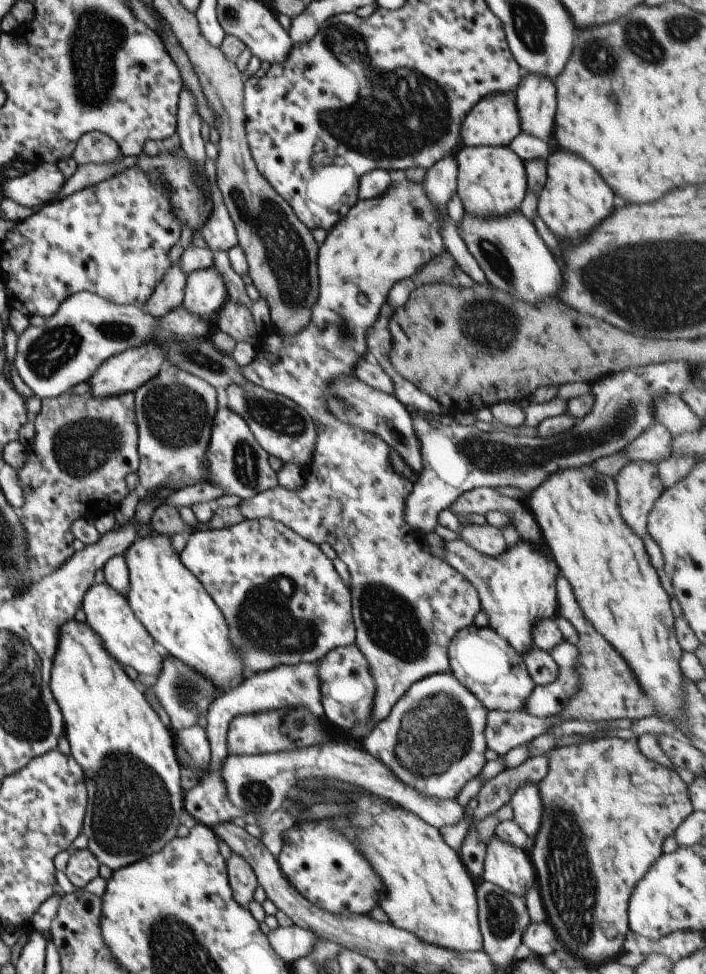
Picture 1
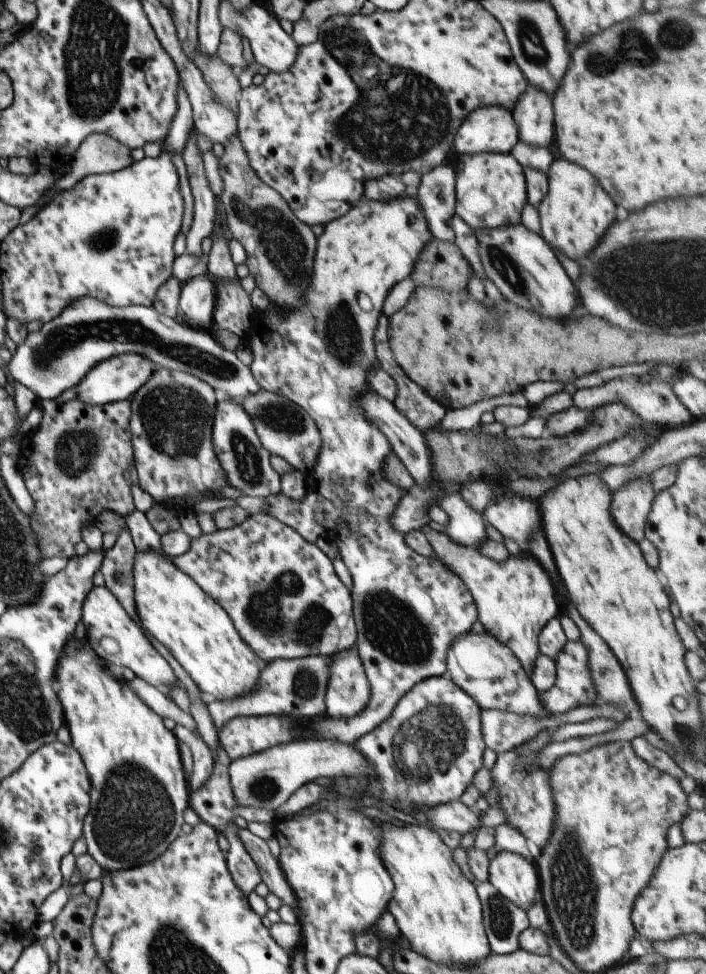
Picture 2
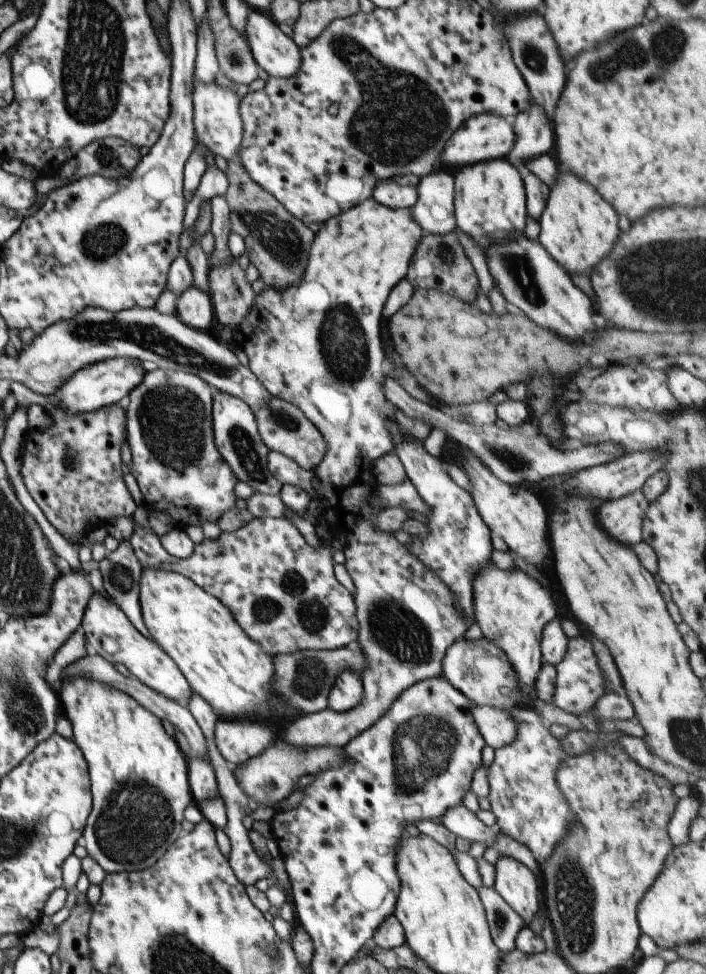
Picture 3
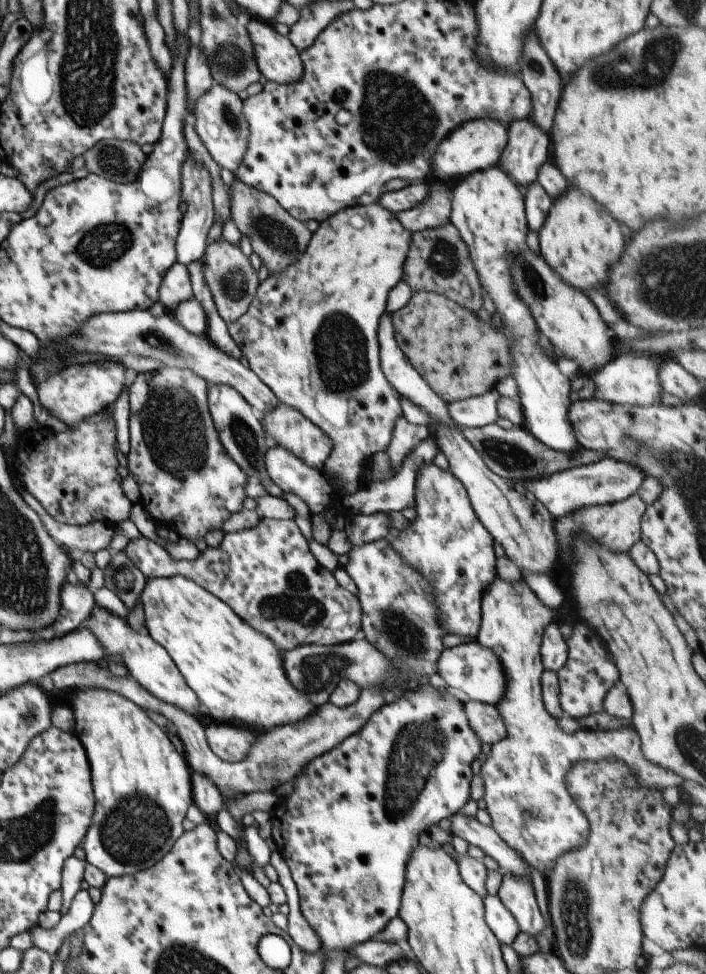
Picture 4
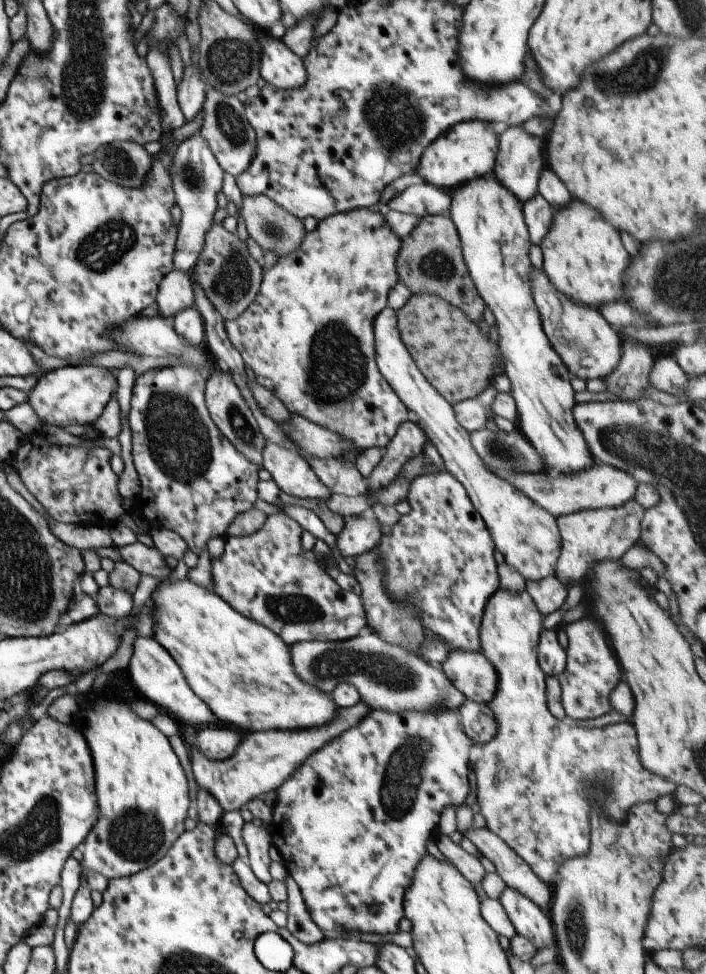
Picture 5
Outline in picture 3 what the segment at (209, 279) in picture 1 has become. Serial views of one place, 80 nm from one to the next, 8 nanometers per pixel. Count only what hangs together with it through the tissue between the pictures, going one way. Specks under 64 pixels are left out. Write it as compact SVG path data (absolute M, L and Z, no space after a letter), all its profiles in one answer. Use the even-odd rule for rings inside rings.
M189 285L175 301L176 316L187 326L199 331L211 331L214 325L214 314L208 293Z

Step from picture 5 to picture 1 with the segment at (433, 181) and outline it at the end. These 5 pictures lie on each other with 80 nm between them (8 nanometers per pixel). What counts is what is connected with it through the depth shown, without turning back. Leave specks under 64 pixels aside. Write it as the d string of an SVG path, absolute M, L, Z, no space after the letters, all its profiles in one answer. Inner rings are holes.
M513 92L481 98L459 128L460 146L508 147L520 132Z

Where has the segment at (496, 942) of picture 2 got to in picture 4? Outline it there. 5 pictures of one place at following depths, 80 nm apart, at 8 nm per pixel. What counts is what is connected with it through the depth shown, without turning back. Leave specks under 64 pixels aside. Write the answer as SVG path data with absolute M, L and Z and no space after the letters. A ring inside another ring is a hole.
M481 894L484 906L484 921L488 924L491 932L495 935L499 944L510 946L517 936L520 928L513 915L501 904L497 895Z

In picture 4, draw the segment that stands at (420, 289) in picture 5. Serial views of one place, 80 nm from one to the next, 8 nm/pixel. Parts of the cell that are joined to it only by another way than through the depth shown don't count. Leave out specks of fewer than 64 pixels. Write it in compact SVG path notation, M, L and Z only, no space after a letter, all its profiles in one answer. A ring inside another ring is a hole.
M451 223L436 229L413 231L402 269L402 279L413 292L431 291L442 294L475 314L481 308L482 286L467 247Z

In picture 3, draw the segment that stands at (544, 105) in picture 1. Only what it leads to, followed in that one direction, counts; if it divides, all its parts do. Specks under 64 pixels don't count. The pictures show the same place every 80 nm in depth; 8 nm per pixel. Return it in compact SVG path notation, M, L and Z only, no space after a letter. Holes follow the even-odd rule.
M529 102L520 113L516 113L510 123L514 132L514 145L505 159L515 165L517 170L529 158L543 154L551 148L551 124L541 106Z

